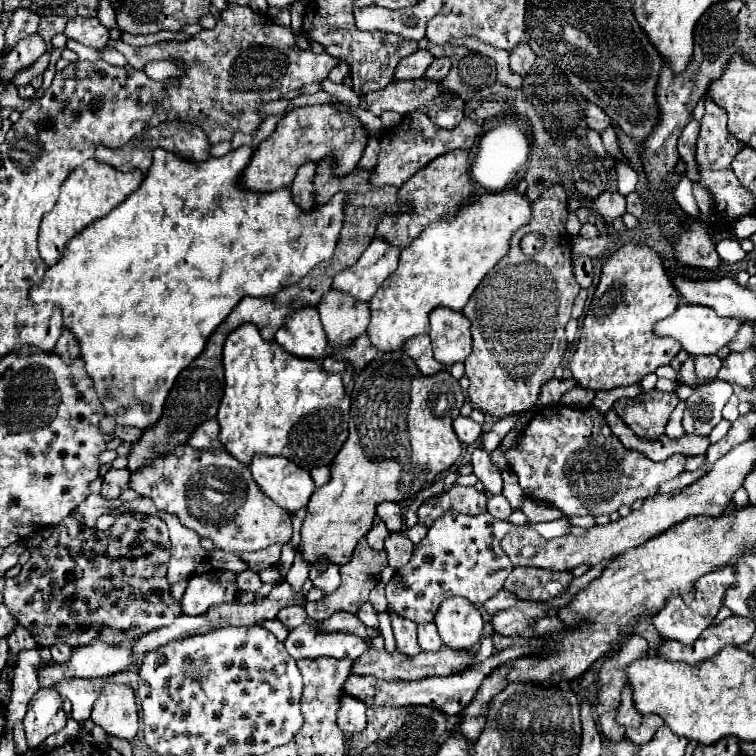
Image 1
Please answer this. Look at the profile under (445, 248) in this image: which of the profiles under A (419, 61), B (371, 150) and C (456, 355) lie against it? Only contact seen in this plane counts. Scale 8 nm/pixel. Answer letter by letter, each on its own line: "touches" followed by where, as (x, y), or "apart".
A: apart
B: apart
C: touches (434, 309)

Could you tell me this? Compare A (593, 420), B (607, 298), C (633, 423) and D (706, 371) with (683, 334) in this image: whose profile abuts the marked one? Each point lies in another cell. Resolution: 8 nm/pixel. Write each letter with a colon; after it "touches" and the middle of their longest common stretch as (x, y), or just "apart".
A: apart
B: touches (666, 336)
C: apart
D: touches (704, 355)

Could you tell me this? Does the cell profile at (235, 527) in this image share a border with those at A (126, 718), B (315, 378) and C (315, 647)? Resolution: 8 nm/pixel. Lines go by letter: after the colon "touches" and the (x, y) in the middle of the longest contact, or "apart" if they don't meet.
A: apart
B: touches (234, 457)
C: apart

